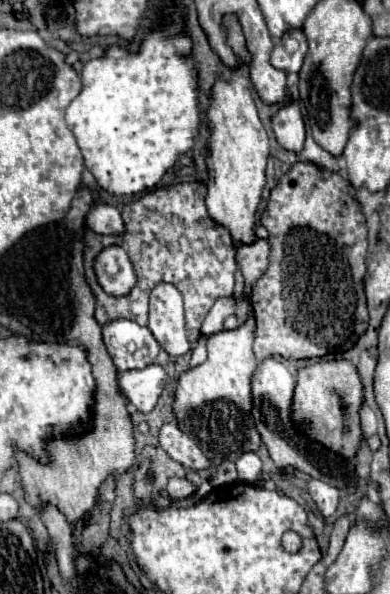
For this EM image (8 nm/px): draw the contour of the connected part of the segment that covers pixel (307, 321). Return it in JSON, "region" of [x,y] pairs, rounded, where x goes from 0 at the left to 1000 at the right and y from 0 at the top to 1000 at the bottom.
{"region":[[[754,274],[713,311],[692,322],[692,335],[667,365],[687,389],[692,446],[646,490],[646,517],[656,530],[656,604],[723,598],[733,604],[831,601],[908,584],[913,571],[944,551],[944,520],[928,466],[938,460],[938,365],[923,342],[897,328],[892,308],[856,288],[805,274]]]}

